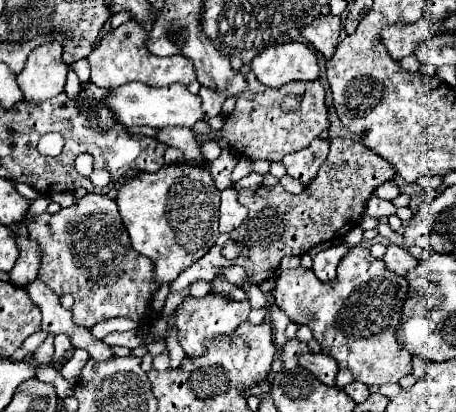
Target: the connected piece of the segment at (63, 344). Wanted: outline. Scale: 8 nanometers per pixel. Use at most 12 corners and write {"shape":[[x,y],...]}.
{"shape":[[65,334],[55,336],[55,354],[53,368],[57,366],[59,360],[73,350],[69,338]]}

